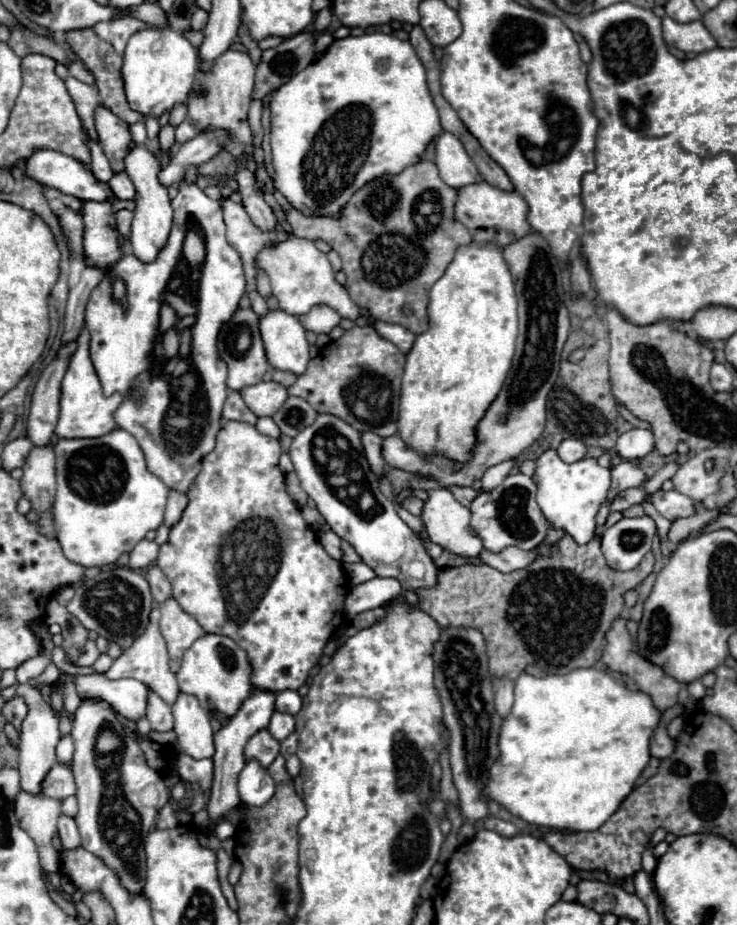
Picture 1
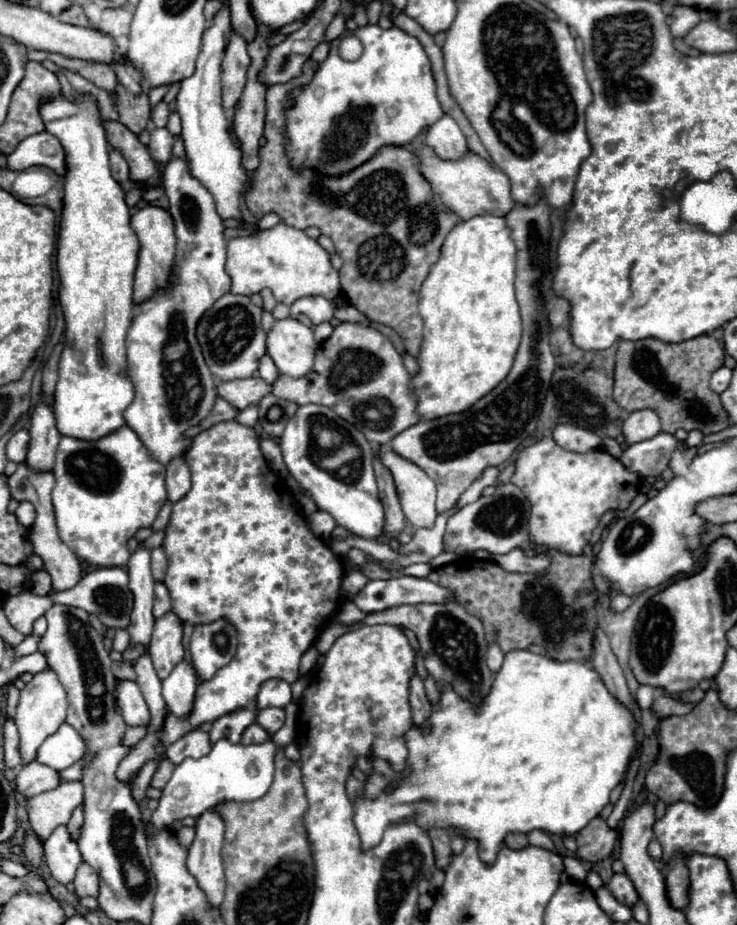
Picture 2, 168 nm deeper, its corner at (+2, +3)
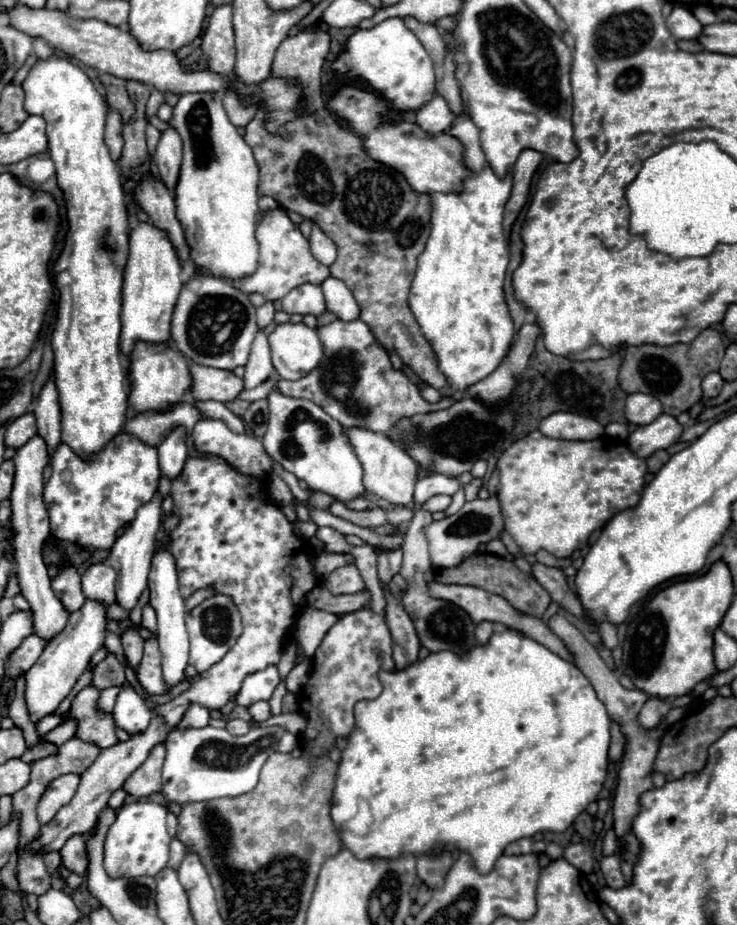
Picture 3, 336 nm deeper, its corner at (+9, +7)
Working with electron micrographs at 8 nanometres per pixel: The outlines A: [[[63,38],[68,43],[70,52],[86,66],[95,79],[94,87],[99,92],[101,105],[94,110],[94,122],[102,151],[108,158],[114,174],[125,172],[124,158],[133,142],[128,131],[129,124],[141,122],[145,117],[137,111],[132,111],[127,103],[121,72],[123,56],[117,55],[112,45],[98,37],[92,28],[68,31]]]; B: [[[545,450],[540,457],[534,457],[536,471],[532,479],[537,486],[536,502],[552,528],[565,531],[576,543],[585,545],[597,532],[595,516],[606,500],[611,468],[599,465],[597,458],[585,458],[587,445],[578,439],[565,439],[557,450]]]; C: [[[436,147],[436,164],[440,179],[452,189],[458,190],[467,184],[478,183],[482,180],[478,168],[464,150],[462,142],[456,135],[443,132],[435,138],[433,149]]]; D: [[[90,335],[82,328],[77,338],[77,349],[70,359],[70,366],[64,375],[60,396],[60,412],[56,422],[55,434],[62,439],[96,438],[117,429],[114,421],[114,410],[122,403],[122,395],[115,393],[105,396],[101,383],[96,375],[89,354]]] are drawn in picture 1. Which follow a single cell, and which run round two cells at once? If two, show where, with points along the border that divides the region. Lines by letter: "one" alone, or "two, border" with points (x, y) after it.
A: two, border (101, 105), (109, 108), (128, 124)
B: two, border (557, 450), (556, 453), (568, 463), (584, 458)
C: one
D: one

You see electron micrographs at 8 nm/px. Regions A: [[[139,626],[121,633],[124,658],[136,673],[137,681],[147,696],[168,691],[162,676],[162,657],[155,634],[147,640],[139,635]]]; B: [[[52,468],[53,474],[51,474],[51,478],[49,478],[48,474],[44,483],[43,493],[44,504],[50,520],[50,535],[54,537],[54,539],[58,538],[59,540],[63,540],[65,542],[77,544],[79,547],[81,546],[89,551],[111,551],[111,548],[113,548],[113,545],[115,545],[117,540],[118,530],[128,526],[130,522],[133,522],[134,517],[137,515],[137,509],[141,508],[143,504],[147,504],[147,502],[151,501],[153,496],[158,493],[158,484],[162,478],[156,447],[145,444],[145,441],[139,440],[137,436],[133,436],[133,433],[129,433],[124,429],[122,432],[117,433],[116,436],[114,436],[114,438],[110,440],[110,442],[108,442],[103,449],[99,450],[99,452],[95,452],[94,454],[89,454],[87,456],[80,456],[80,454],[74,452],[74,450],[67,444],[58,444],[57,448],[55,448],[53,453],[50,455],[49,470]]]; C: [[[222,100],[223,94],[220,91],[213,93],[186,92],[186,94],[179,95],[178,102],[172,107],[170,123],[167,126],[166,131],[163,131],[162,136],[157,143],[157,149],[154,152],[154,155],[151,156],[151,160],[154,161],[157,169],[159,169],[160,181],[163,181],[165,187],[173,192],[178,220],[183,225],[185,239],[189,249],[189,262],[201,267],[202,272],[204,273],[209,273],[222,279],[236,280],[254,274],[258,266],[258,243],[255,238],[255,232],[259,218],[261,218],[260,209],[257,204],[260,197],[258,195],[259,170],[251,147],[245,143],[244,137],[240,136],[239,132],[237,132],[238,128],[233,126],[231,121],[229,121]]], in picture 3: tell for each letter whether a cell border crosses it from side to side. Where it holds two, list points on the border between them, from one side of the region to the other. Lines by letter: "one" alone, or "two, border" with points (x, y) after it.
A: two, border (144, 640), (143, 653), (136, 673)
B: one
C: two, border (168, 126), (176, 132), (181, 141), (180, 170), (173, 191)

